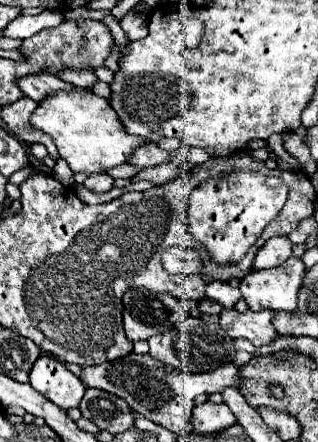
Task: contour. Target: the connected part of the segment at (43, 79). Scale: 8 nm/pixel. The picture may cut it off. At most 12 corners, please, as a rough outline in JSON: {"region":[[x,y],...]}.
{"region":[[28,75],[18,81],[22,93],[42,101],[58,91],[78,89],[54,75]]}

